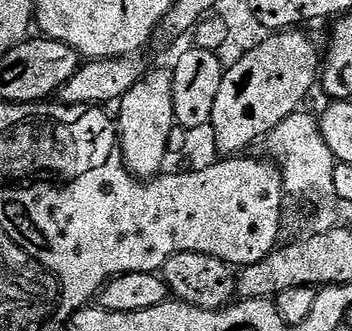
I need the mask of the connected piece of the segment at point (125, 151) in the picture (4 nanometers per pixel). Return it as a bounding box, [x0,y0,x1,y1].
[118,67,177,178]

